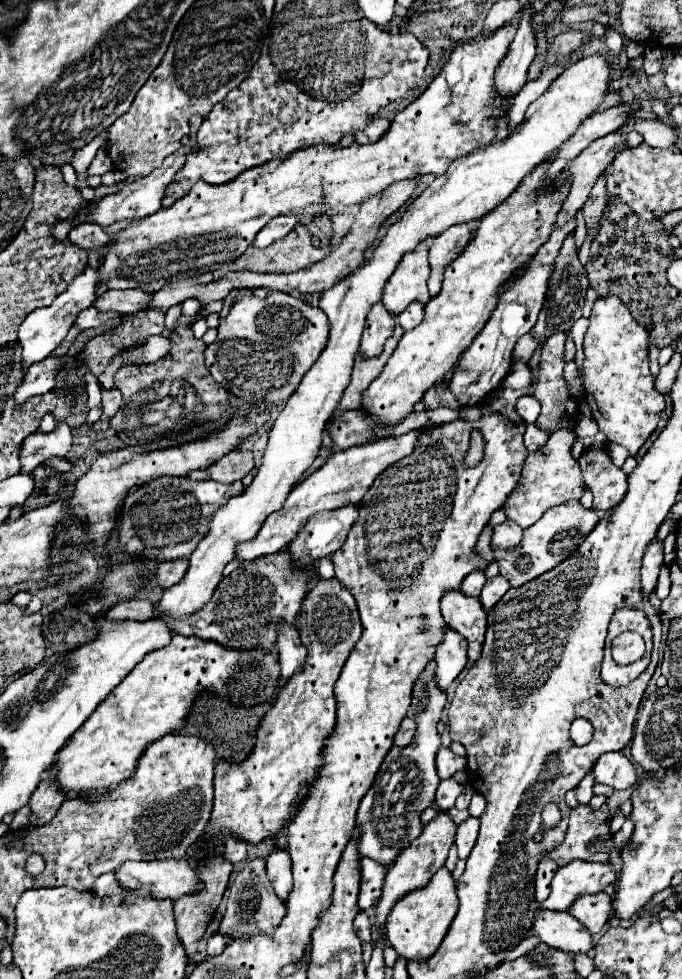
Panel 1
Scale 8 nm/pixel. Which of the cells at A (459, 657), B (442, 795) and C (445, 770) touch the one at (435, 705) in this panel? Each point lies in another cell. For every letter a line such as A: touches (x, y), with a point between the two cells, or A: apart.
A: touches (435, 676)
B: touches (435, 792)
C: touches (435, 764)

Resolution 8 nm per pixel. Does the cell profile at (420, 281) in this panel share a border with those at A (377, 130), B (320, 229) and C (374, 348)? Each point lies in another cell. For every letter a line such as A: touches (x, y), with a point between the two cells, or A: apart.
A: apart
B: apart
C: touches (388, 309)

